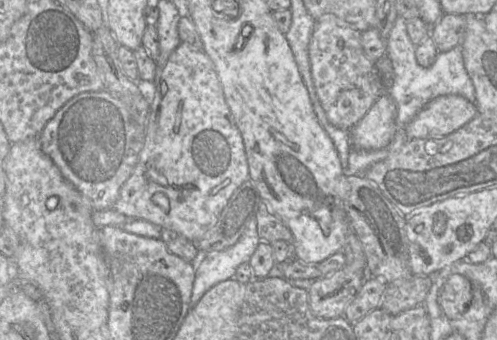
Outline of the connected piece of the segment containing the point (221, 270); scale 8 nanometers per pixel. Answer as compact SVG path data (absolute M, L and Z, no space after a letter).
M253 218L235 245L224 251L207 253L195 268L189 307L194 307L202 296L216 284L233 279L237 267L249 262L259 242L257 223Z

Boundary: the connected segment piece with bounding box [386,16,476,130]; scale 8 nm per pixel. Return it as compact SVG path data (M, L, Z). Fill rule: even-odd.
M397 16L386 42L386 54L390 58L394 70L393 85L388 89L388 94L393 98L397 106L397 130L405 130L407 124L413 120L418 112L438 96L460 95L471 103L476 104L475 88L464 66L460 45L448 52L438 53L432 66L424 68L417 62L415 55L416 46L408 36L406 19L400 16Z

